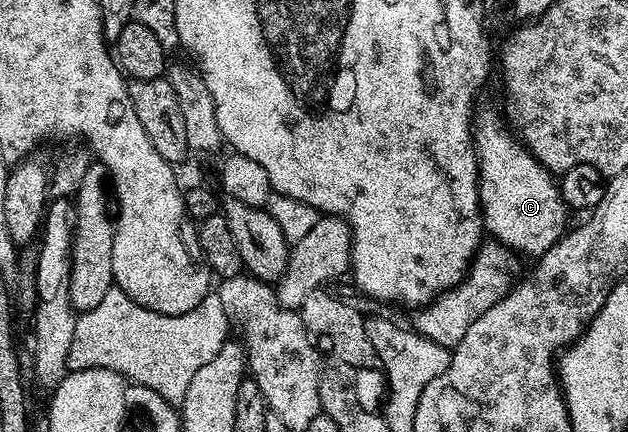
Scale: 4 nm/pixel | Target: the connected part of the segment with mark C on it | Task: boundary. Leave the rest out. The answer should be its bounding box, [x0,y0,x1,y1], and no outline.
[474,112,568,253]

